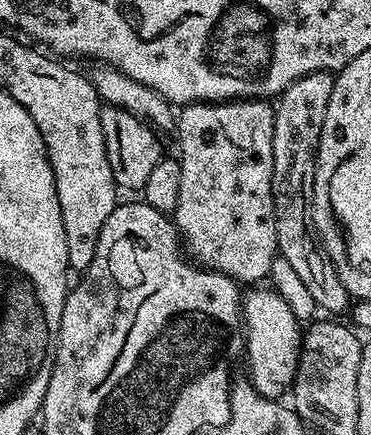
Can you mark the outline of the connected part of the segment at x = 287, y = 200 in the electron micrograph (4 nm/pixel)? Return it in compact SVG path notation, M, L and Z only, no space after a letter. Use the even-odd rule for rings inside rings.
M323 71L304 75L296 79L277 98L274 105L274 126L272 127L272 199L276 207L276 239L278 252L288 263L292 263L292 271L300 275L304 287L308 287L308 295L312 295L315 306L319 310L327 309L327 314L342 315L351 308L352 298L340 283L336 267L329 255L320 248L318 226L314 224L314 166L318 163L318 144L320 131L324 127L324 115L328 115L328 99L332 99L334 77Z

